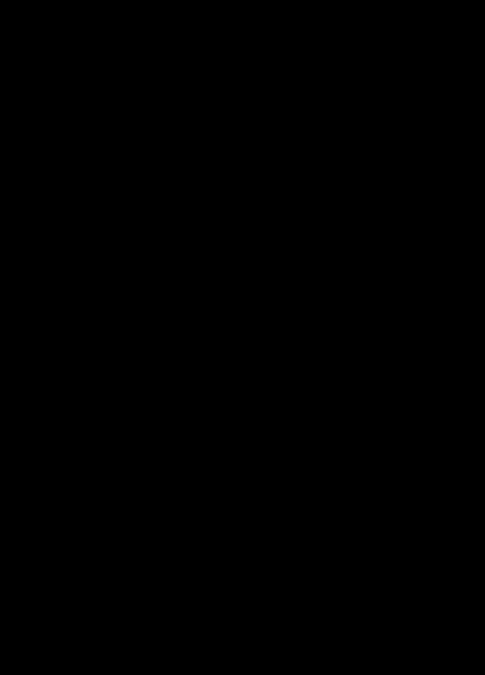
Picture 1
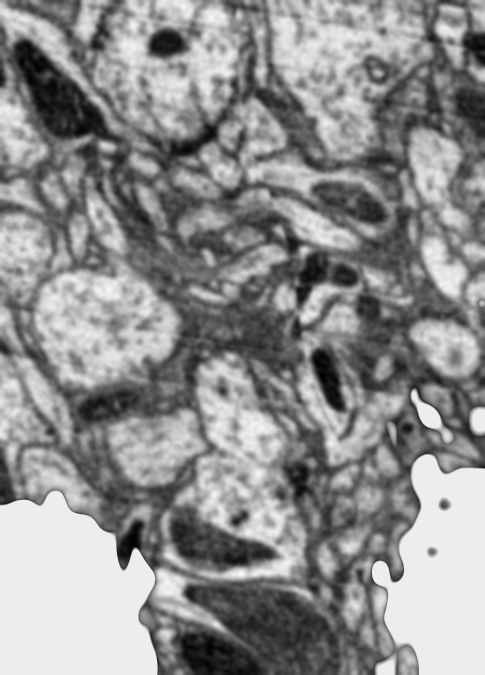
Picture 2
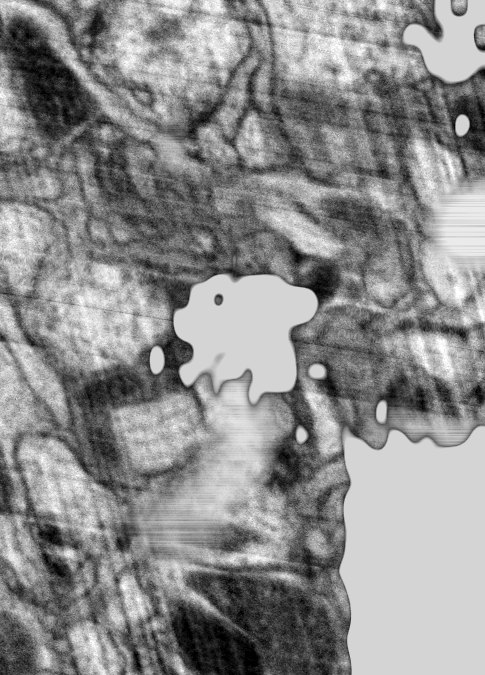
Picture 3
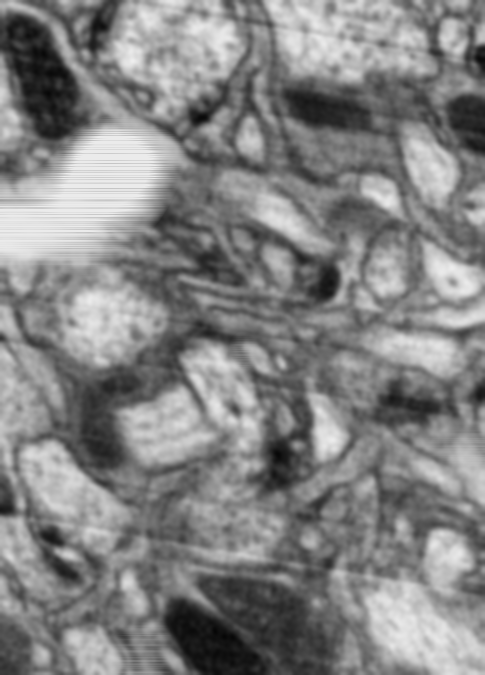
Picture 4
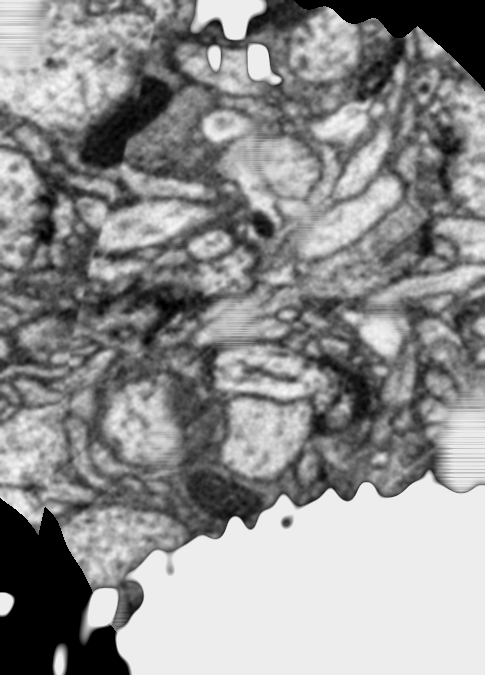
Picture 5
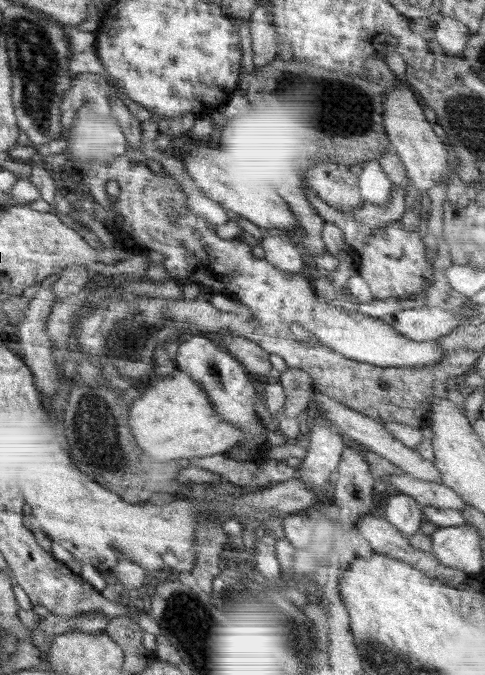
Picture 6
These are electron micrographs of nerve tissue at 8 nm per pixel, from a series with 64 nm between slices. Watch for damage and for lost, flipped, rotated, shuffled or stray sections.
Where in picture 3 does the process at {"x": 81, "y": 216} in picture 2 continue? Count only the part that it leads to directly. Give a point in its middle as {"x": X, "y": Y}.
{"x": 76, "y": 237}

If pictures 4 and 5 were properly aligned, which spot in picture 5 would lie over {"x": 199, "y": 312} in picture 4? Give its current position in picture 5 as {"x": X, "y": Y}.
{"x": 197, "y": 341}

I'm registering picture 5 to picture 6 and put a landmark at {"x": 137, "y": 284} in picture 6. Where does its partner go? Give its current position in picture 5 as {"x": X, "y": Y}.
{"x": 135, "y": 369}

